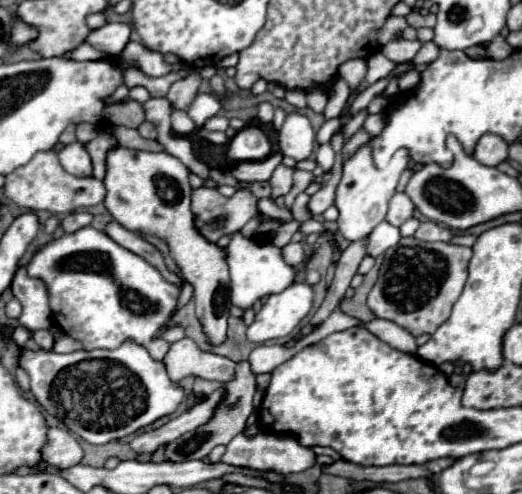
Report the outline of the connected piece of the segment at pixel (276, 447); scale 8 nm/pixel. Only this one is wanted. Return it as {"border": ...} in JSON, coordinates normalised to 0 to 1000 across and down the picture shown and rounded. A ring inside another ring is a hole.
{"border":[[[458,877],[439,893],[435,917],[423,933],[435,933],[439,941],[481,941],[481,949],[534,949],[534,957],[573,957],[600,945],[607,937],[607,921],[596,909],[573,901],[554,881],[496,877],[489,885],[469,885],[466,877]]]}

